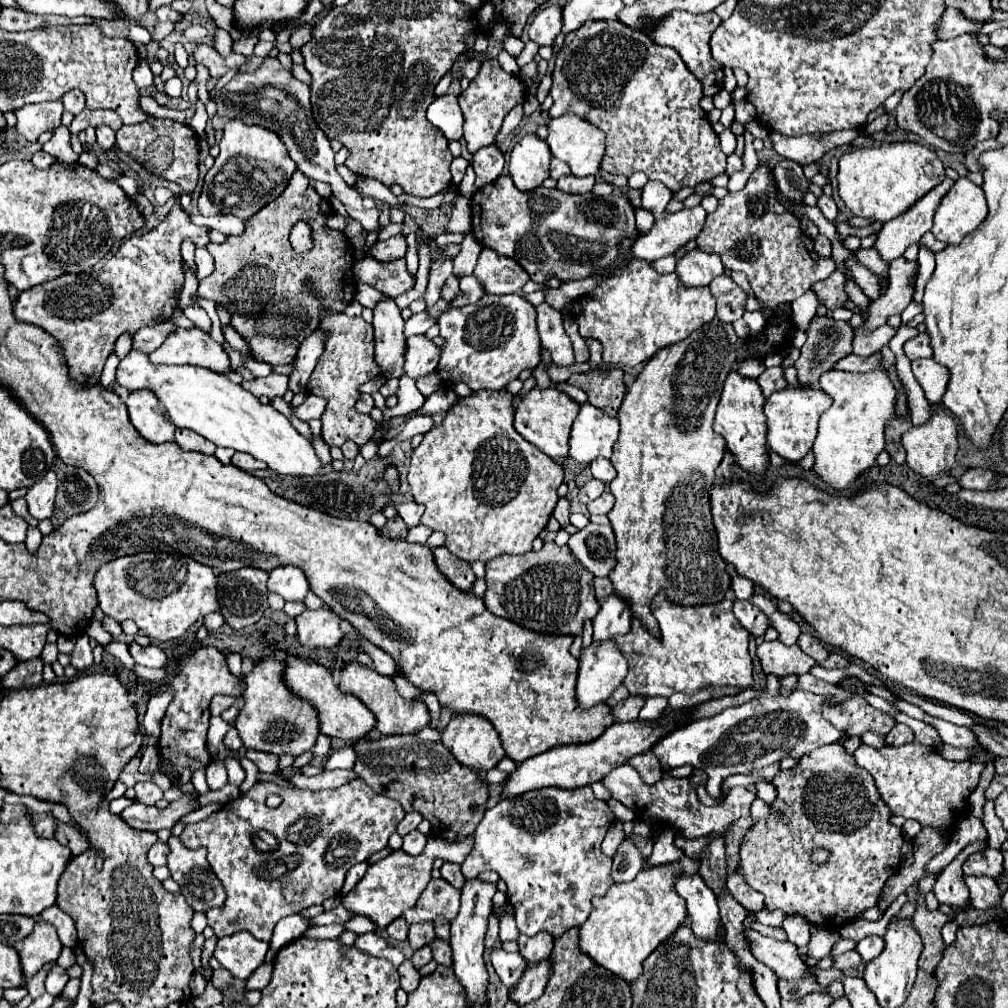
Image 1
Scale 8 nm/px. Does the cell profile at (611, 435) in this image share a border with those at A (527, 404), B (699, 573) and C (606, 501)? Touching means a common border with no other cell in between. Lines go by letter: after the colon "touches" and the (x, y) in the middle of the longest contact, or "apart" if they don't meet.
A: touches (570, 430)
B: touches (617, 438)
C: apart

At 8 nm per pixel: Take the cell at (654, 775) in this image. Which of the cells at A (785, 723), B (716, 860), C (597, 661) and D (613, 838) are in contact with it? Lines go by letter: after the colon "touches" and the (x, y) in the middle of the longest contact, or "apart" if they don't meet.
A: touches (656, 758)
B: apart
C: apart
D: apart

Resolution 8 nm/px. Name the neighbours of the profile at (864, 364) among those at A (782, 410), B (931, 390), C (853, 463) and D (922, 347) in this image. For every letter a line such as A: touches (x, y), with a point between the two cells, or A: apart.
A: apart
B: apart
C: touches (854, 371)
D: apart

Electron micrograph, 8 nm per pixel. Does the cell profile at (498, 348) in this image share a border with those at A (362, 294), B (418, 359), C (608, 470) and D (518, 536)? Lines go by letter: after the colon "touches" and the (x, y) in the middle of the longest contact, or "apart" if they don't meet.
A: apart
B: touches (438, 358)
C: apart
D: touches (489, 389)

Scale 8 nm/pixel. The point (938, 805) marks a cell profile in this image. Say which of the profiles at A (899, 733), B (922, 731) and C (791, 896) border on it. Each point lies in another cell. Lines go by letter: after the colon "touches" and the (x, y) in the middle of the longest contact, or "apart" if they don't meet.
A: touches (899, 745)
B: touches (926, 745)
C: touches (874, 783)

